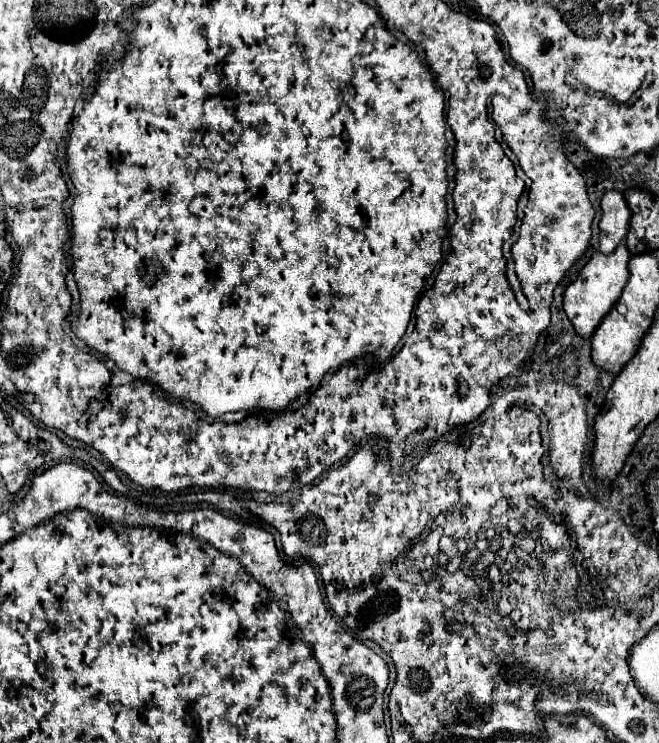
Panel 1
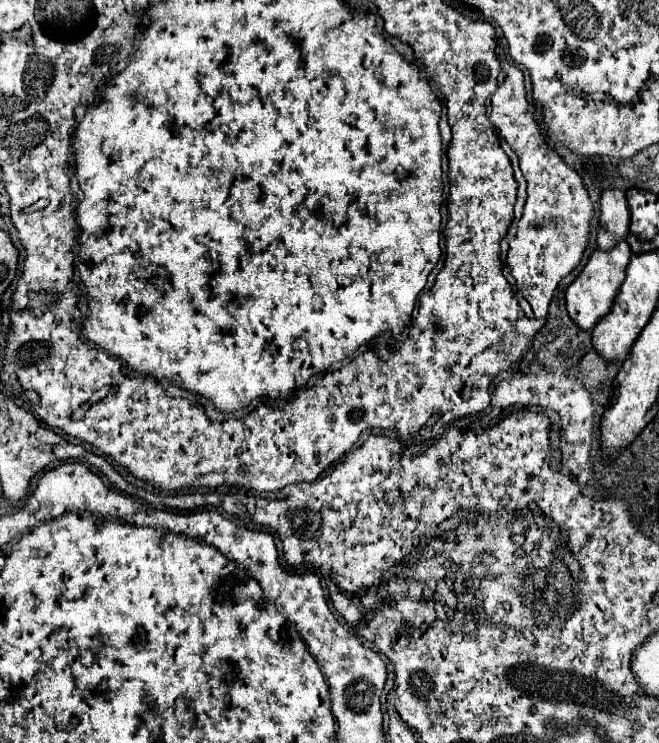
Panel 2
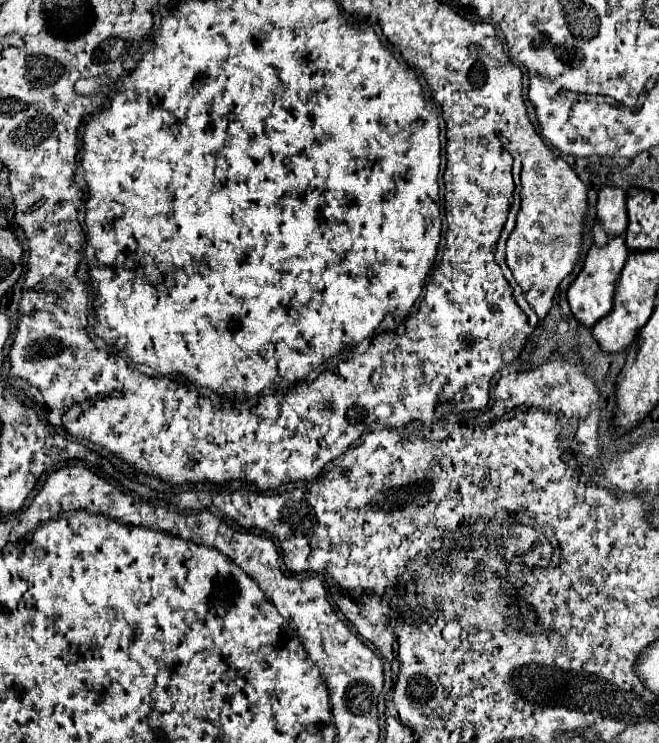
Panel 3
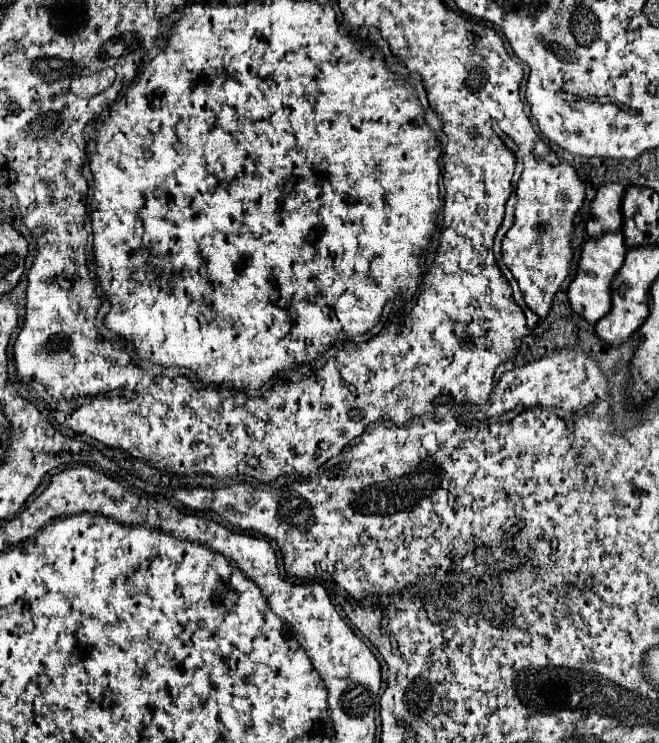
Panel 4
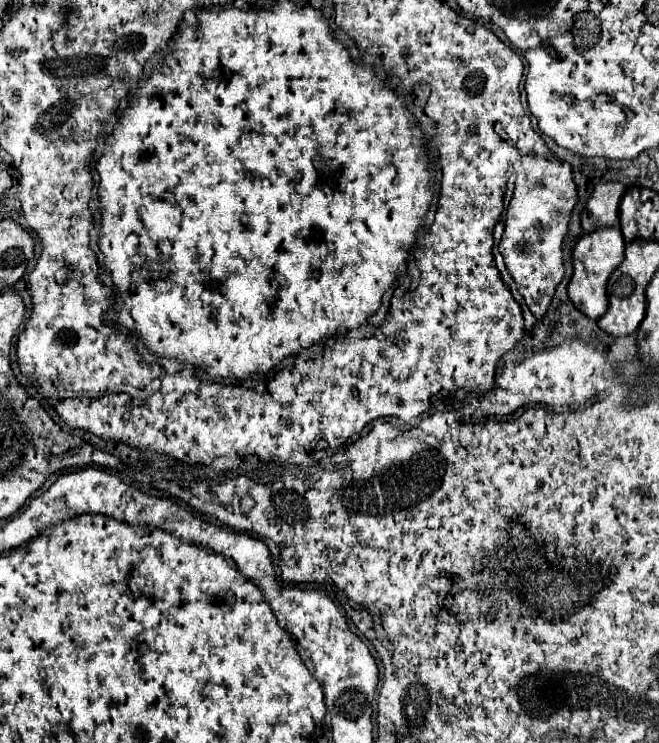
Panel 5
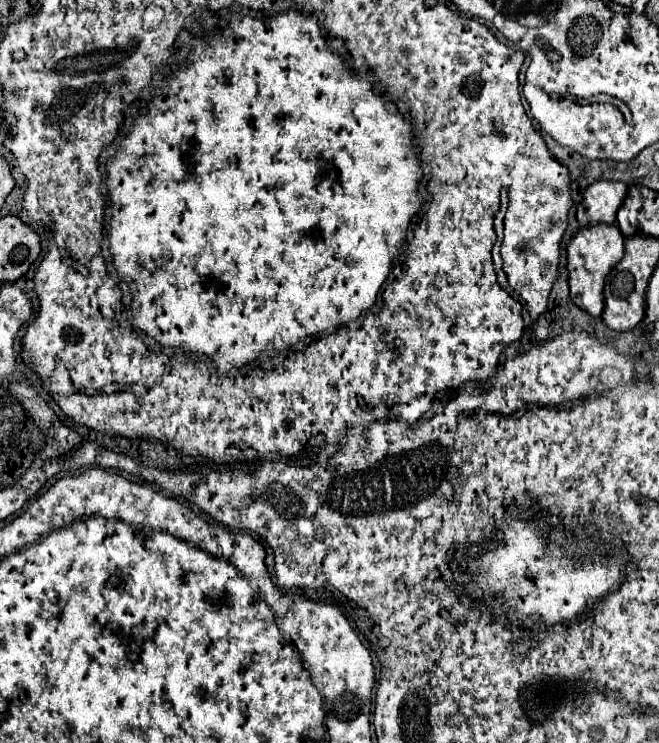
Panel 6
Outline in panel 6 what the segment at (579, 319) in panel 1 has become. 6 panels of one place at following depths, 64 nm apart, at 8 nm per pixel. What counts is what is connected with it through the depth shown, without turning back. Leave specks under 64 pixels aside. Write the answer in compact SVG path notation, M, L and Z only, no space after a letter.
M590 224L586 228L580 228L570 240L566 254L568 254L566 268L568 268L568 286L572 302L582 310L586 310L590 316L600 316L604 308L604 298L602 298L604 280L612 264L616 264L616 260L624 256L624 236L620 228L616 228L616 224Z

